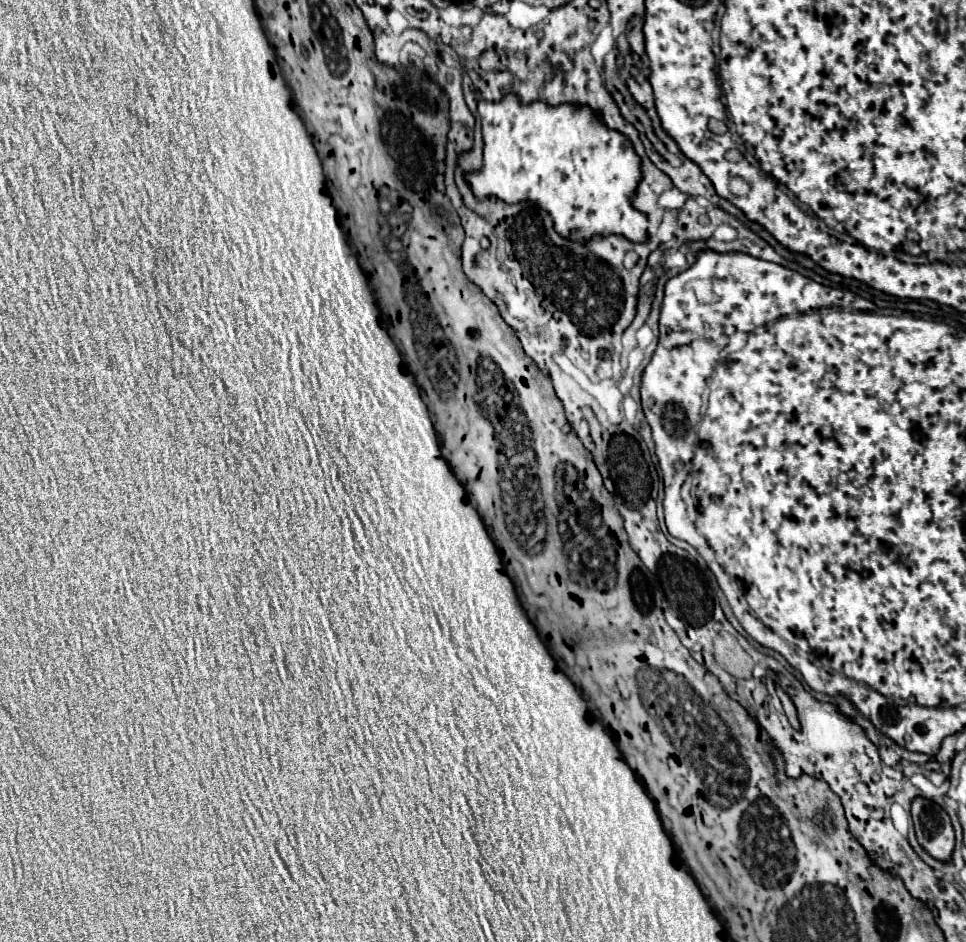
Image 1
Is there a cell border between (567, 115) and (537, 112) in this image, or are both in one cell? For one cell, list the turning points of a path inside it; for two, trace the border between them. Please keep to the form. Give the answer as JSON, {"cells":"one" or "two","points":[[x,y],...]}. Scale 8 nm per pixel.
{"cells":"one","points":[[552,117]]}

